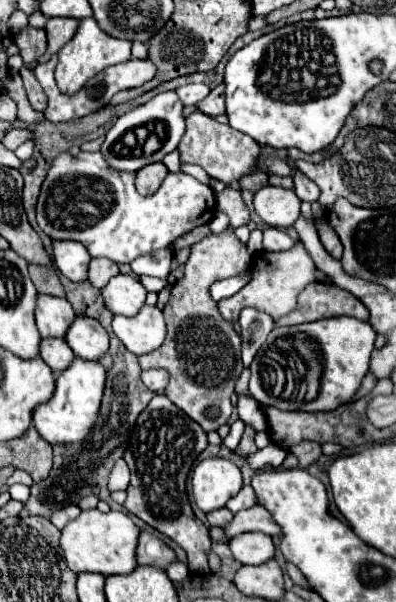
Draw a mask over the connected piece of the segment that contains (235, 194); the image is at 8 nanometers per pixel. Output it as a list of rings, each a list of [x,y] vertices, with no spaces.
[[[229,185],[217,193],[217,211],[223,211],[231,219],[231,229],[223,233],[209,233],[205,239],[191,247],[191,257],[185,265],[185,277],[171,287],[169,303],[163,309],[167,323],[167,337],[161,347],[149,355],[139,357],[141,369],[163,367],[169,371],[169,383],[165,395],[197,421],[207,433],[217,431],[231,417],[231,395],[235,381],[243,371],[241,363],[241,339],[233,325],[225,321],[217,309],[217,301],[211,299],[209,287],[215,281],[235,277],[249,267],[247,247],[235,237],[233,229],[247,225],[249,209],[241,199],[241,187]]]

